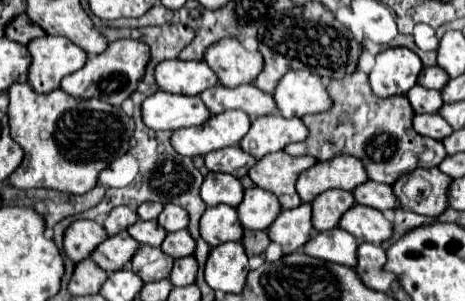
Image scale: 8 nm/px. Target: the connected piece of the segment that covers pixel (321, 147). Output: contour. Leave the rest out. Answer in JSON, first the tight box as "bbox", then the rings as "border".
{"bbox":[284,68,420,184],"border":[[[360,68],[340,80],[330,80],[326,88],[332,108],[328,112],[302,116],[302,122],[308,128],[308,140],[288,144],[284,152],[292,156],[308,154],[316,160],[330,160],[338,154],[350,154],[364,164],[370,180],[394,184],[396,176],[388,172],[388,164],[398,162],[406,152],[420,150],[418,132],[412,128],[414,110],[406,96],[392,96],[388,100],[374,96],[368,76]]]}

